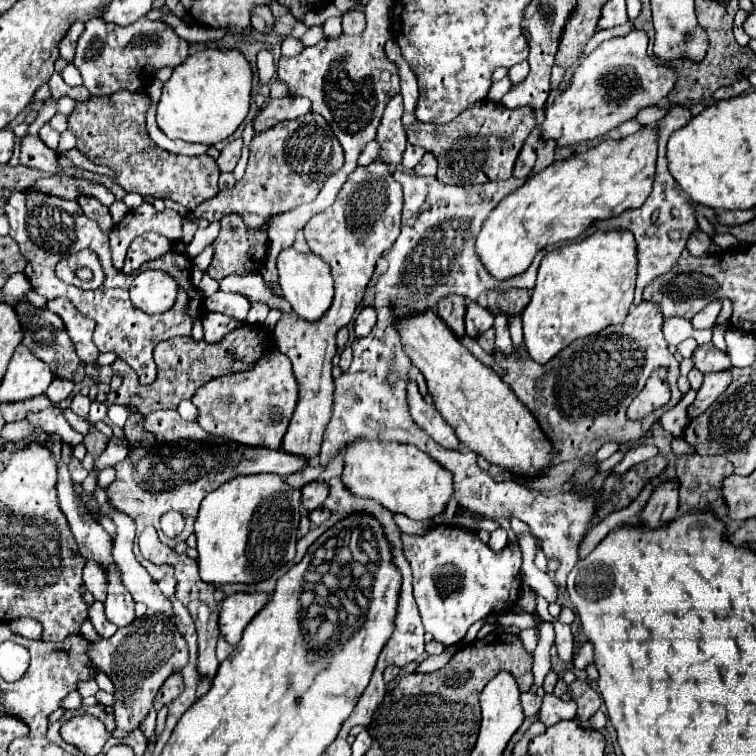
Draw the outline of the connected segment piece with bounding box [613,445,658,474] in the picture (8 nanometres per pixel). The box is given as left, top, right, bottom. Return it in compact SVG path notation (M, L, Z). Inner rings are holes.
M639 445L626 452L623 460L613 468L613 472L622 474L632 466L642 463L658 454L657 448L653 445Z

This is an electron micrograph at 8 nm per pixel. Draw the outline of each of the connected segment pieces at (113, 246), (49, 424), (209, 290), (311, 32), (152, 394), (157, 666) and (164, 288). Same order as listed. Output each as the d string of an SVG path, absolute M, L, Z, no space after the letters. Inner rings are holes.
M148 202L130 210L110 232L110 250L116 270L122 270L122 260L126 258L132 240L146 232L156 232L176 242L182 238L182 216L168 208L164 212L156 212L156 208Z
M48 408L48 410L42 410L42 412L32 412L28 414L26 418L34 428L40 428L44 432L56 432L62 436L64 442L72 442L72 446L76 444L82 444L84 436L78 434L64 418L62 410L60 408Z
M204 272L204 278L202 278L202 282L198 284L198 288L200 288L202 296L204 296L204 298L208 298L208 296L212 296L212 294L218 290L218 282L216 282L216 280L212 280L212 278Z
M312 26L312 28L308 28L308 32L302 36L302 44L306 44L306 46L312 46L312 44L320 42L320 40L322 40L322 36L324 36L324 30L322 30L322 26Z
M246 324L246 326L230 332L224 340L220 340L218 344L212 344L212 346L206 344L204 340L194 342L192 336L168 338L168 340L160 342L154 350L154 362L158 366L158 376L152 386L138 384L136 372L132 372L124 360L116 358L118 366L112 366L112 372L122 376L122 384L118 391L108 392L106 402L109 405L134 404L136 410L144 416L148 416L154 410L178 408L178 404L184 398L192 398L196 394L196 390L202 384L206 384L208 380L222 376L222 374L232 374L232 372L242 372L242 370L252 368L256 364L256 360L268 352L270 338L272 338L270 332L262 332L254 324Z
M140 616L132 624L118 628L112 638L94 642L90 648L90 658L102 672L110 676L116 686L116 702L112 706L116 730L112 736L122 738L140 726L164 680L184 668L184 662L188 662L188 644L170 620L162 620L158 616Z
M144 270L130 286L130 300L148 314L162 314L176 302L178 282L164 270Z

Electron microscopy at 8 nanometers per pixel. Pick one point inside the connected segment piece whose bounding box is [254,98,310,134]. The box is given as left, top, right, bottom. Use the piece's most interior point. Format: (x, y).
(275, 111)

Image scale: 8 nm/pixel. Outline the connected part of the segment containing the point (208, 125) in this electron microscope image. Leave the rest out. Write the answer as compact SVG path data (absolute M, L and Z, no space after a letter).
M206 48L188 56L184 64L172 70L170 80L164 84L156 110L158 128L168 138L180 138L184 142L212 146L226 140L248 116L252 78L246 56L236 48Z

